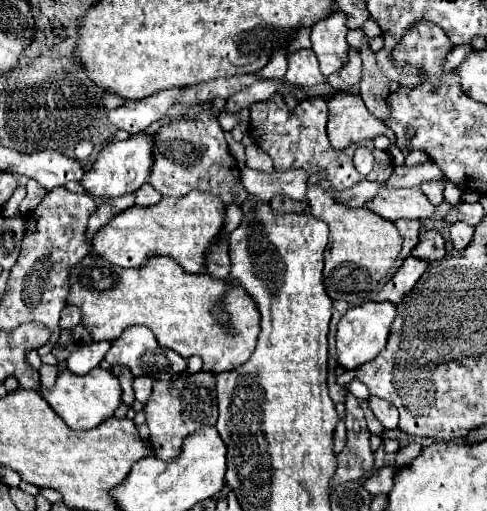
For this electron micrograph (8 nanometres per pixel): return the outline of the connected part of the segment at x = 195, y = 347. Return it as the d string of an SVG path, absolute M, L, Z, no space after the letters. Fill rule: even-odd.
M89 254L75 270L71 270L71 294L67 296L67 304L75 304L81 308L83 324L91 332L93 340L115 340L121 336L123 328L143 324L155 334L161 346L175 350L183 358L201 356L203 370L211 374L221 374L247 362L257 346L257 338L261 332L261 314L243 286L229 280L213 278L209 274L187 274L179 266L179 262L175 262L169 256L151 258L139 268L121 268L103 260L97 254ZM217 302L223 304L223 310L229 316L225 324L217 322L217 318L211 312L211 308Z

